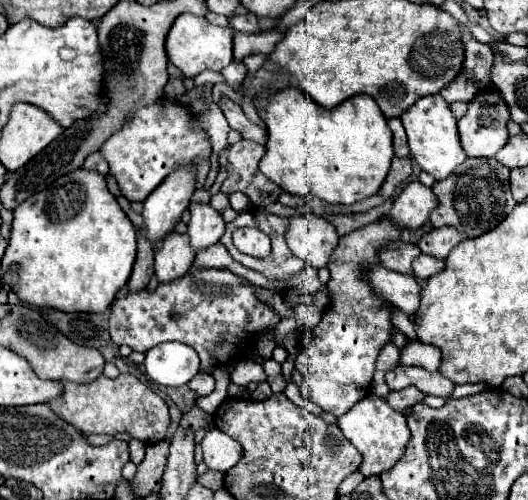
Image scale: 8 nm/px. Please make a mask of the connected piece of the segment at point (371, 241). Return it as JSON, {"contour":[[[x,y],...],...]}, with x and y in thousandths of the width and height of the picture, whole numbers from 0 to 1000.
{"contour":[[[723,436],[708,448],[678,456],[644,476],[636,500],[625,512],[625,564],[621,580],[629,588],[629,608],[614,620],[610,644],[591,660],[591,688],[576,696],[561,716],[561,736],[576,752],[568,788],[606,812],[610,820],[648,832],[678,800],[701,784],[705,748],[712,736],[712,712],[727,688],[739,684],[739,632],[727,600],[708,592],[693,568],[682,560],[686,524],[716,524],[712,500],[735,480],[773,480],[780,488],[803,472],[818,452],[807,444],[792,464],[758,464],[735,436]]]}

